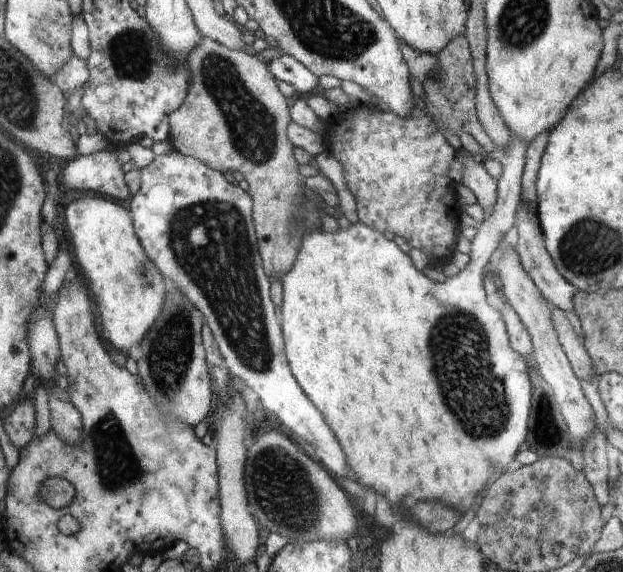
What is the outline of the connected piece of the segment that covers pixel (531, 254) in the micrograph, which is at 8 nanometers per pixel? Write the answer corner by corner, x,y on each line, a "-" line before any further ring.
519,204
515,217
513,227
516,227
516,233
518,233
518,243
516,243
515,251
521,260
522,268
528,273
532,282
550,304
559,308
562,312
566,310
574,311
572,304
574,295
572,293
574,293
575,288
556,270
554,261
548,254
537,213
533,212
528,206

